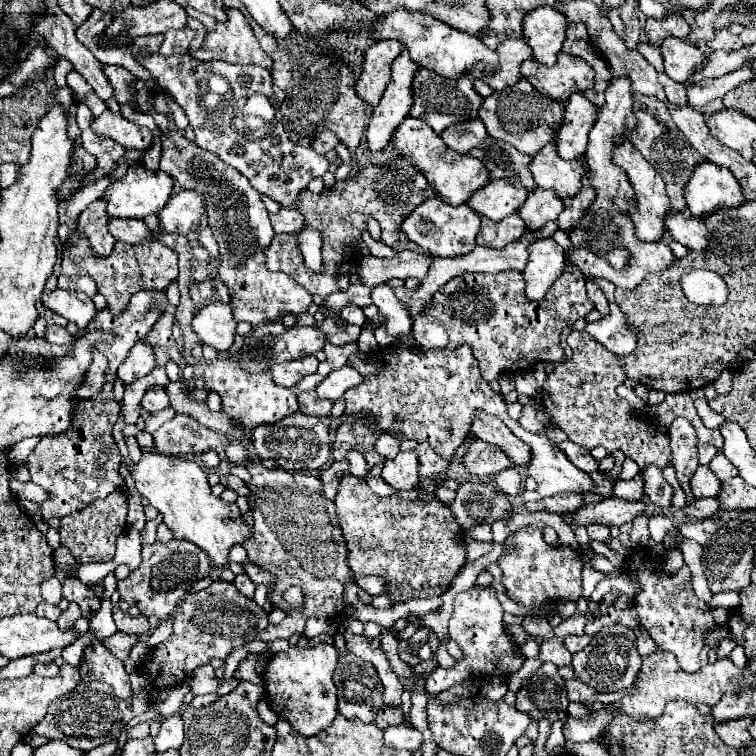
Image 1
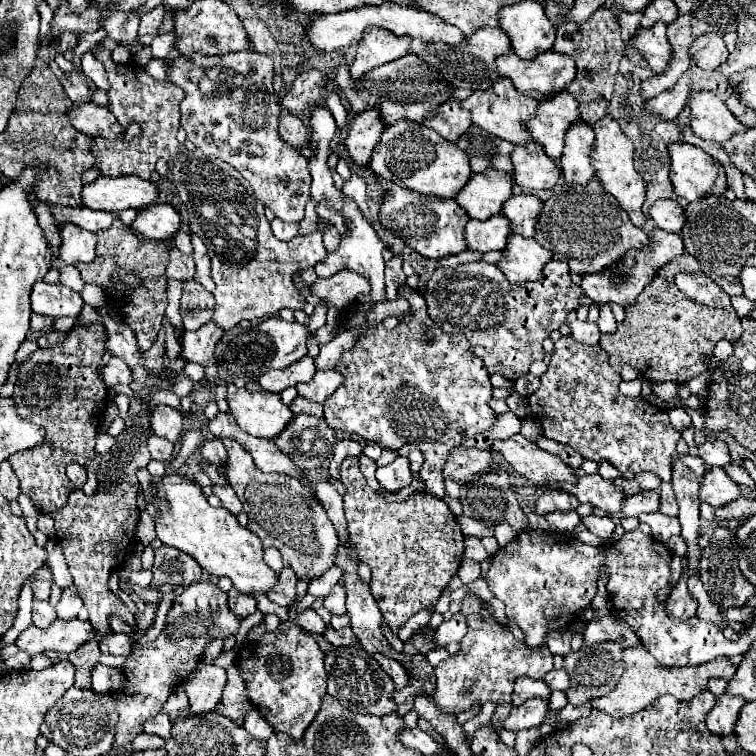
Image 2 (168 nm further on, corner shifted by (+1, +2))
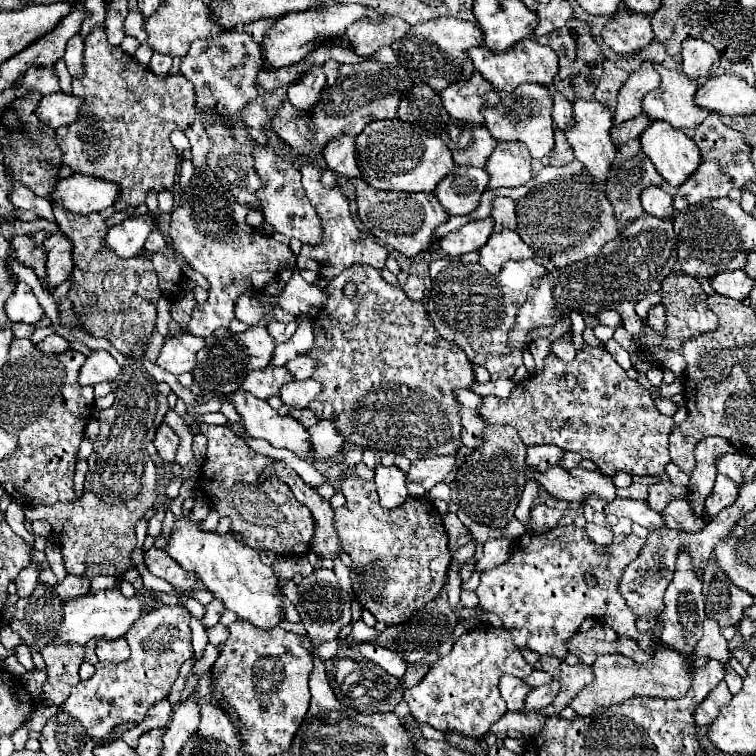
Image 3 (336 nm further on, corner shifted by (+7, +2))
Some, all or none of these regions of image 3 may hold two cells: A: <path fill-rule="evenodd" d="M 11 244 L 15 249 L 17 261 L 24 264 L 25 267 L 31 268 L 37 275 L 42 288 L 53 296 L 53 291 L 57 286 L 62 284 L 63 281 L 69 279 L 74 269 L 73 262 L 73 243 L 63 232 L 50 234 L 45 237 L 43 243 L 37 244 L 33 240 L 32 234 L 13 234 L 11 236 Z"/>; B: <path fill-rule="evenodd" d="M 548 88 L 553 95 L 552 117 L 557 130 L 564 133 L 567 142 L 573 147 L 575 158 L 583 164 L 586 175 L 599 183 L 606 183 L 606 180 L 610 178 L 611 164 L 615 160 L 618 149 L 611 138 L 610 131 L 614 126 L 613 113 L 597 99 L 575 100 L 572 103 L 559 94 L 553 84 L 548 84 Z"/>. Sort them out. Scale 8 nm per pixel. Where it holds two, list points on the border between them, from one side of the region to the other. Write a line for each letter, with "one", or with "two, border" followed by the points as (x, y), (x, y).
A: two, border (42, 243), (45, 250), (45, 281), (50, 286), (55, 287)
B: two, border (573, 103), (573, 123), (564, 133)

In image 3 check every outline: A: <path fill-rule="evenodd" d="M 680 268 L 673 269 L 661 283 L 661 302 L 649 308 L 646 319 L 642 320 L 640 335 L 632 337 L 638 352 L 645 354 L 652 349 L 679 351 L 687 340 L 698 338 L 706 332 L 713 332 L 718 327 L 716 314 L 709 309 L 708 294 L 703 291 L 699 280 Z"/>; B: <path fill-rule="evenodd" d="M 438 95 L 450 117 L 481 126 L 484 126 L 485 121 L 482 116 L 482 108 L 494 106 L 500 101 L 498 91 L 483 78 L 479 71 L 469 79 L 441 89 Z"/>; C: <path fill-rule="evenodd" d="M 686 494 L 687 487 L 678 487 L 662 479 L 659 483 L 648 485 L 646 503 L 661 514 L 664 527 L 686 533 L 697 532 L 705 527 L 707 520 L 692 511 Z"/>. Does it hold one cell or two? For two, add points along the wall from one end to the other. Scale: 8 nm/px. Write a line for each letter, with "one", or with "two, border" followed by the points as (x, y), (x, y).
A: two, border (660, 302), (665, 312), (663, 330), (657, 331), (650, 327), (646, 319)
B: one
C: two, border (685, 497), (673, 496), (660, 513)

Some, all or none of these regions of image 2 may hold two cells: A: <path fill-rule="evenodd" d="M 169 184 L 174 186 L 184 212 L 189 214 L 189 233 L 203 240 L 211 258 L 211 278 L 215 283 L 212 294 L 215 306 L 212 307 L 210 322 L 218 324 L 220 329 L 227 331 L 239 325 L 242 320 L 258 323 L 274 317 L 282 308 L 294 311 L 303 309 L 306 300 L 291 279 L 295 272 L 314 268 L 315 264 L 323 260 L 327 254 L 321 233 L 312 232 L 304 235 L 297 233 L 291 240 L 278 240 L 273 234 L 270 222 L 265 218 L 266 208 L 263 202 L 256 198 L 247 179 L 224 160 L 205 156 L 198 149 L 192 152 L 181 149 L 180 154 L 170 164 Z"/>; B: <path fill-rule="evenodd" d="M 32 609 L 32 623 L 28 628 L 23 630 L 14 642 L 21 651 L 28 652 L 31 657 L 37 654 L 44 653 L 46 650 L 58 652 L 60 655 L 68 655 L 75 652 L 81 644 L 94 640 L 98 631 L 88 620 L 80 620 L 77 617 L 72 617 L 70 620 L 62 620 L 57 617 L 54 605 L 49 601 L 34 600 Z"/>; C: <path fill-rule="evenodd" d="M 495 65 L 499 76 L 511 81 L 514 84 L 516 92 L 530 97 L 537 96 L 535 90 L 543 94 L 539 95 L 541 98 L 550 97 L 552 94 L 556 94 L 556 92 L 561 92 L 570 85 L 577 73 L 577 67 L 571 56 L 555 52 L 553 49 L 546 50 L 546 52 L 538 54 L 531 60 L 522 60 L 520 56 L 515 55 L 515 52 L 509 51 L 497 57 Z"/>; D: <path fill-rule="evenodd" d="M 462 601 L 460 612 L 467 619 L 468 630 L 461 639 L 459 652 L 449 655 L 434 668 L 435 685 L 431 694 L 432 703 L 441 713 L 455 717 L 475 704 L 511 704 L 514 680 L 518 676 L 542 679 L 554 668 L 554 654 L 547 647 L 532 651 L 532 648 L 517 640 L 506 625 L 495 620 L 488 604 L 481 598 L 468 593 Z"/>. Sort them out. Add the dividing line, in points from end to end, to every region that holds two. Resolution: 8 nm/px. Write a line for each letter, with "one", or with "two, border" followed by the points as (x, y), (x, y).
A: one
B: two, border (57, 617), (46, 626), (33, 625)
C: one
D: one

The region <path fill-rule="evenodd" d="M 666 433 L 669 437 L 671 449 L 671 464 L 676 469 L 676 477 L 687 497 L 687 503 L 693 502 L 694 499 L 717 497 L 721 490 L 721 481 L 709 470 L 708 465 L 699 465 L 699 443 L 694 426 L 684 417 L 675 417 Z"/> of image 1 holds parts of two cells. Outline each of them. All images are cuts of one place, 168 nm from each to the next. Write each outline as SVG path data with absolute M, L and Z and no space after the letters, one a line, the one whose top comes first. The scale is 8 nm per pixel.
M675 417L666 430L671 449L671 464L676 469L676 477L687 497L693 502L689 482L698 469L698 438L694 426L684 417Z
M708 465L698 466L698 469L692 476L689 485L695 499L707 497L715 498L721 490L720 479L718 479L716 475L709 470Z

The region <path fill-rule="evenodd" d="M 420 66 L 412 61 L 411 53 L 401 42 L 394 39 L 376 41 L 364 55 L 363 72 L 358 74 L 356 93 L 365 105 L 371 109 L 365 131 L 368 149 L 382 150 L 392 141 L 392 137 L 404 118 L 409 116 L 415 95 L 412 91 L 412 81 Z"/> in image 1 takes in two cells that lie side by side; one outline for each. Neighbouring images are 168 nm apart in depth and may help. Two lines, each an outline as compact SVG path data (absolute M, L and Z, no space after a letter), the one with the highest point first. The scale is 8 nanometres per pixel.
M394 39L376 41L364 55L363 72L358 74L356 93L368 108L378 106L391 82L391 66L401 54L403 44Z
M403 47L401 54L394 59L394 63L391 66L390 84L385 88L378 106L371 109L365 131L365 140L368 149L378 151L386 147L386 145L392 141L392 137L394 137L398 126L403 122L404 118L409 116L413 99L415 98L412 91L412 81L415 81L416 72L418 72L419 68L420 66L417 66L417 64L412 61L411 53L408 53L408 49Z

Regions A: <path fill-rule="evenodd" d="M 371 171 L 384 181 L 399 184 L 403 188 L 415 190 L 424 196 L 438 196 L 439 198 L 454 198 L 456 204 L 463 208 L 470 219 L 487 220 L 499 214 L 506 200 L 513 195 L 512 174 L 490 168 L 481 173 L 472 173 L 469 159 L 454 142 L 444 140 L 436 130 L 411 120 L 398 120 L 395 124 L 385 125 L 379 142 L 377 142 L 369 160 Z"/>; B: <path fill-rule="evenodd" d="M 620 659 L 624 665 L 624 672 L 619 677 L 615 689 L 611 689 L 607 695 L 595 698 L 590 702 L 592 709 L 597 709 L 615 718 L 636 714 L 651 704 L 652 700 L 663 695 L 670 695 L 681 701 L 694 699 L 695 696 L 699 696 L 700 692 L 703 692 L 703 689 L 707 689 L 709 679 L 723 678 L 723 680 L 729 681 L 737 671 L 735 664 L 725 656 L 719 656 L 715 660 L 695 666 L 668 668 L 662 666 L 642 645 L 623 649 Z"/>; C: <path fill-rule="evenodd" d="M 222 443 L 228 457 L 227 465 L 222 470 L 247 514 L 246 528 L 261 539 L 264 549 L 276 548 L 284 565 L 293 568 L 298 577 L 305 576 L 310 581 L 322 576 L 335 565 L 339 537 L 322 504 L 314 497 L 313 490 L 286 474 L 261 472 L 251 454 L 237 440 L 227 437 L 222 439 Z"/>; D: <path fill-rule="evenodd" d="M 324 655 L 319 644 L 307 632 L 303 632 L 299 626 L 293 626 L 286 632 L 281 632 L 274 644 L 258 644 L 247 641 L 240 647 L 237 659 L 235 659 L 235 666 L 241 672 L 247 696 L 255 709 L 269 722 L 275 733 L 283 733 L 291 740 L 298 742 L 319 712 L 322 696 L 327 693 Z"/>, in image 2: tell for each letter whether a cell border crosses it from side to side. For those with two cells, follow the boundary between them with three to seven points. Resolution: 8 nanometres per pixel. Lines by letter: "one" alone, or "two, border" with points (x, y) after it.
A: two, border (472, 173), (463, 185), (454, 197)
B: one
C: one
D: one

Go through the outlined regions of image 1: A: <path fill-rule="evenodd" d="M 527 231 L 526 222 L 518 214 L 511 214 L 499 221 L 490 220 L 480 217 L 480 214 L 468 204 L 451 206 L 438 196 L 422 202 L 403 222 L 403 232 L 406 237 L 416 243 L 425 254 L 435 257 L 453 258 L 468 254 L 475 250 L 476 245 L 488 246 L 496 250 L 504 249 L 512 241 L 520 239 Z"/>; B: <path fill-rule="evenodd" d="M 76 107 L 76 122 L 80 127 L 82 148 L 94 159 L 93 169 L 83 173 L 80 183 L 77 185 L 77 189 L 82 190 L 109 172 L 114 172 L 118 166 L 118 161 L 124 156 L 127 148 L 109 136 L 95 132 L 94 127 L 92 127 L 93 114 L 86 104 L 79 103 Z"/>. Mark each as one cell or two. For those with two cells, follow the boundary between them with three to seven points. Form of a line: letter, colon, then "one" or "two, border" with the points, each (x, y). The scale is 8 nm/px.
A: two, border (481, 217), (479, 230), (475, 235), (475, 242), (477, 244)
B: one

